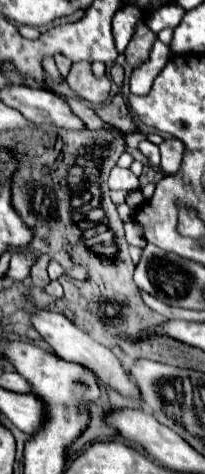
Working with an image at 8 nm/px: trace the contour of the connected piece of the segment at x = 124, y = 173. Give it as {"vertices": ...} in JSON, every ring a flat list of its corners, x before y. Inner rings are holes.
{"vertices":[[114,166,112,168,112,184,110,184,110,190,134,190,134,188,140,188,138,178,130,170,124,170,120,166]]}

